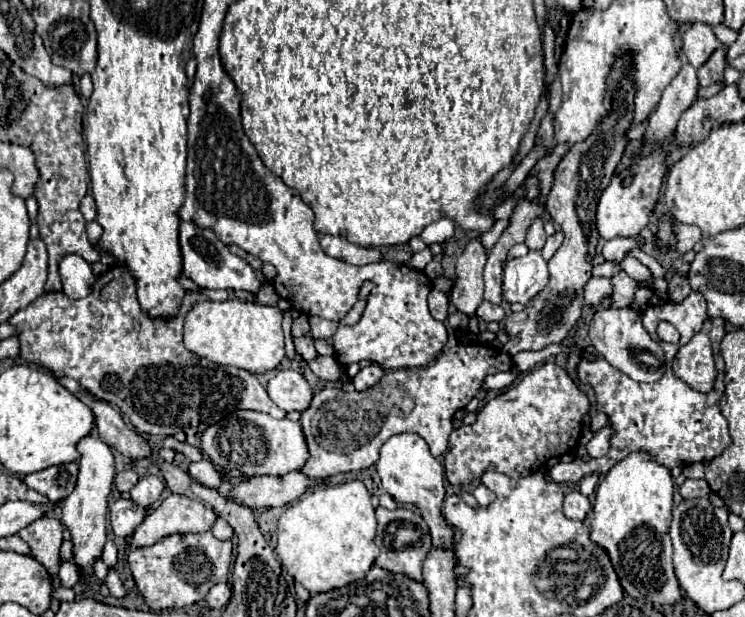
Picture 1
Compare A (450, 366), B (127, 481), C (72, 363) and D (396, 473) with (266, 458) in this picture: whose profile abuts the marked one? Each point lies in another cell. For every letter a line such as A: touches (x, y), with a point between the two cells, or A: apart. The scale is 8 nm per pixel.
A: touches (306, 443)
B: apart
C: touches (245, 409)
D: apart

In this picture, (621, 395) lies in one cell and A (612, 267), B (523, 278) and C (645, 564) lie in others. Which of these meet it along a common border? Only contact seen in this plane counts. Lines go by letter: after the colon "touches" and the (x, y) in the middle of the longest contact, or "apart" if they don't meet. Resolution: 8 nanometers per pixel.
A: apart
B: apart
C: touches (639, 450)

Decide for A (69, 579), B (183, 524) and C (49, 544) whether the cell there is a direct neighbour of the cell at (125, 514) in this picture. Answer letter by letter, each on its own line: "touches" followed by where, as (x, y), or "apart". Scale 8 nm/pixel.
A: apart
B: touches (139, 523)
C: apart

